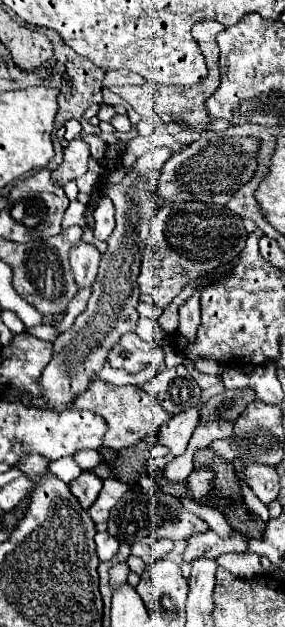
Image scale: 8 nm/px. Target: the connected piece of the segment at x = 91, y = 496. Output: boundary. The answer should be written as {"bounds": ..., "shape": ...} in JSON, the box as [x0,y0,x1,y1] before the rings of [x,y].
{"bounds":[70,471,102,509],"shape":[[[84,471],[78,479],[74,479],[70,483],[70,491],[80,501],[80,507],[82,509],[88,509],[96,501],[100,489],[102,489],[102,479],[98,479],[90,471]]]}

